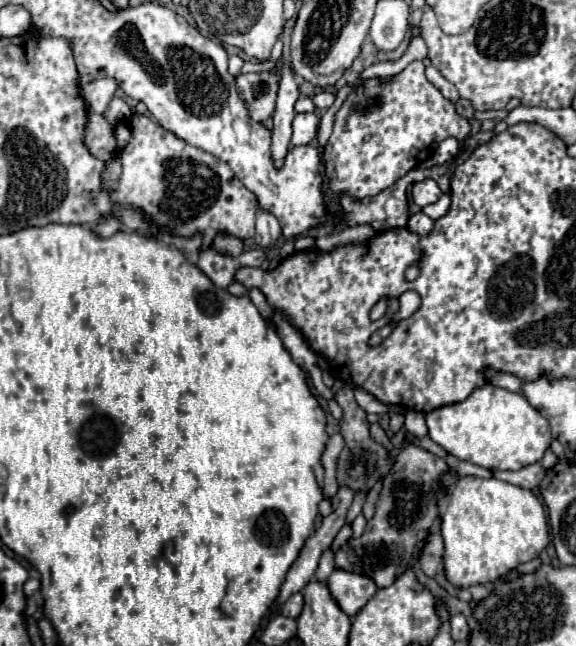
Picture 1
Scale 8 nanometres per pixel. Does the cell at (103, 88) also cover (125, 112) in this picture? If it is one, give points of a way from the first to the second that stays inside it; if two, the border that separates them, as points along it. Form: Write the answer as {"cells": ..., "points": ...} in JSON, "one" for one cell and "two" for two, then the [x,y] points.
{"cells":"two","points":[[102,114],[105,110],[107,110],[108,105],[111,103],[111,100],[117,94]]}

